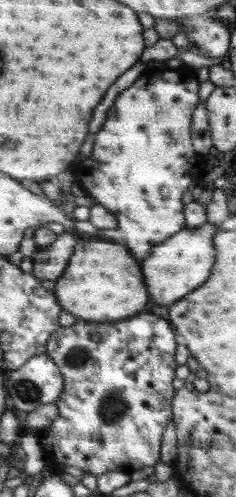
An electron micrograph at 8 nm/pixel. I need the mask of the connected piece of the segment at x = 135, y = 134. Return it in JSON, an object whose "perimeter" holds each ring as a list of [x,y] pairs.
{"perimeter":[[[152,67],[138,77],[134,85],[122,91],[108,111],[108,119],[96,135],[92,151],[93,163],[88,165],[94,179],[76,179],[88,198],[96,198],[98,205],[113,212],[118,220],[116,229],[96,229],[96,238],[120,242],[128,246],[140,261],[150,257],[157,245],[163,243],[182,229],[188,228],[188,213],[184,213],[184,197],[188,189],[201,183],[203,170],[207,168],[206,155],[195,151],[191,141],[193,111],[204,101],[200,97],[204,81],[200,81],[200,68],[180,67],[169,71],[162,67]]]}

